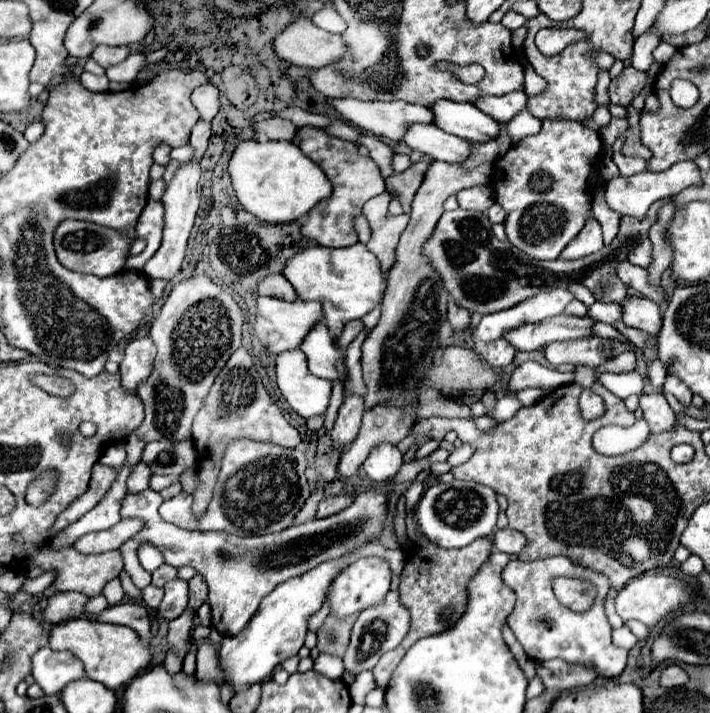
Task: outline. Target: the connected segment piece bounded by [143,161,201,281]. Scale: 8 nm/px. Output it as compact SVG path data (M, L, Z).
M183 163L179 167L179 171L175 173L173 181L169 183L169 187L165 189L163 195L163 205L165 205L165 229L163 229L163 241L161 247L157 249L157 253L145 263L145 275L147 277L157 277L163 281L173 281L173 277L179 273L181 261L185 257L185 249L187 249L187 239L189 233L193 229L193 221L195 221L195 213L199 209L199 193L197 193L197 183L199 183L199 165L197 163Z

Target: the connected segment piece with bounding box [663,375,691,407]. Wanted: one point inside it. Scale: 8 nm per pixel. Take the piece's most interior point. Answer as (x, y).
(672, 385)

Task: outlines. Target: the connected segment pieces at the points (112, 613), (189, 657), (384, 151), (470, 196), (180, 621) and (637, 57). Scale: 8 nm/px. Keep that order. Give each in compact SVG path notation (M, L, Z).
M119 603L119 605L107 607L103 613L97 615L97 621L125 625L125 627L131 627L141 641L151 639L151 617L147 607L139 603Z
M191 644L190 650L184 658L182 666L182 671L187 673L187 675L193 675L196 672L196 655L197 646L195 644Z
M363 135L363 137L359 139L359 143L363 143L363 145L369 149L369 155L371 155L371 159L377 163L377 167L381 169L383 179L387 179L387 177L391 177L391 175L395 173L393 167L391 167L393 151L391 151L383 141L375 139L373 135Z
M477 185L463 189L457 193L457 201L461 209L473 209L473 211L487 211L493 201L493 187L491 185Z
M187 607L177 619L169 621L167 641L169 641L169 647L175 649L181 657L185 657L185 653L189 649L189 635L193 629L193 617L195 617L195 611Z
M651 29L645 31L641 37L637 37L635 41L635 49L633 49L633 67L639 71L649 71L649 67L655 63L653 59L653 51L655 47L661 43L661 37L657 33L653 33Z

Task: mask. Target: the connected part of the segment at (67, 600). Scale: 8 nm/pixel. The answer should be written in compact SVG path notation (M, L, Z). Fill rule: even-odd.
M57 593L49 597L49 605L43 609L43 617L53 625L79 617L83 613L85 601L87 597L81 593Z

